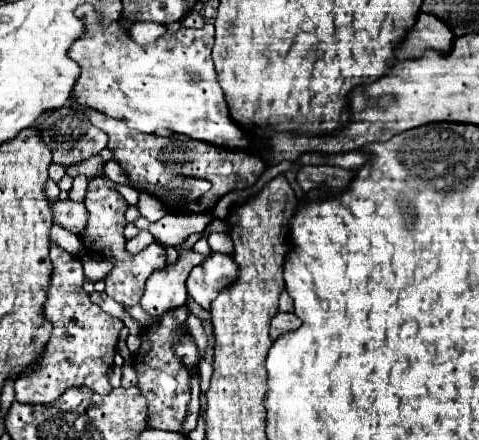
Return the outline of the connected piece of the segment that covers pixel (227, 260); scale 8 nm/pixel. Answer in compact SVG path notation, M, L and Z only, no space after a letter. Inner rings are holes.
M213 253L203 265L191 271L187 291L195 303L209 311L211 299L215 299L215 295L219 295L227 283L233 283L235 275L239 275L239 267L235 267L233 259L229 255Z

